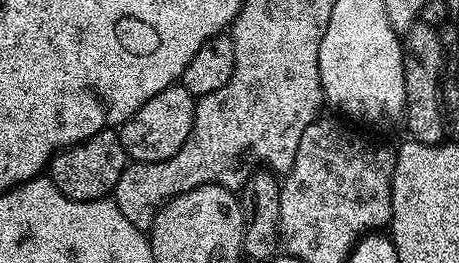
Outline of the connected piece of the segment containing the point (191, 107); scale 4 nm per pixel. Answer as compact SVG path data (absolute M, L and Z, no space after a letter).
M182 83L170 84L161 94L149 98L145 106L141 106L118 129L121 142L125 146L128 157L140 164L168 160L181 150L181 146L189 138L191 127L195 121L196 97L183 88Z

